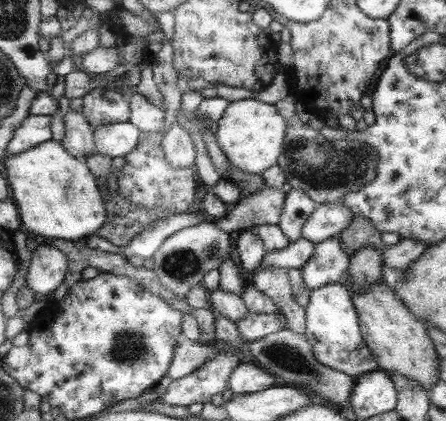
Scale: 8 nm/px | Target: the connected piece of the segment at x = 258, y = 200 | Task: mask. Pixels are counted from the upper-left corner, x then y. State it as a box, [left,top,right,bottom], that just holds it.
[213,187,288,235]

